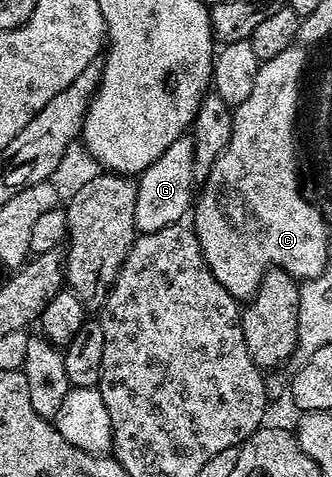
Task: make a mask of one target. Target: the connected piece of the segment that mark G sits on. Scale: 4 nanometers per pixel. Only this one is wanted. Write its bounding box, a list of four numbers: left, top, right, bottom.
[133,135,197,233]

